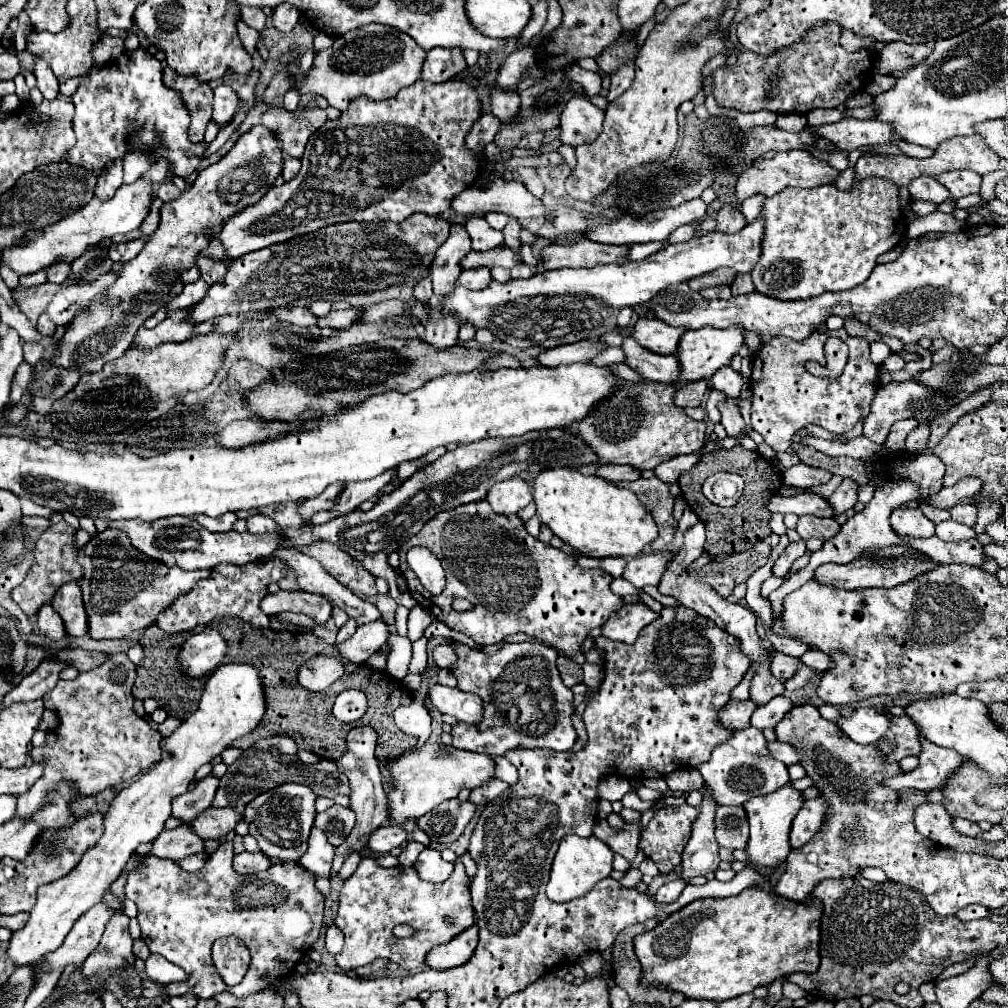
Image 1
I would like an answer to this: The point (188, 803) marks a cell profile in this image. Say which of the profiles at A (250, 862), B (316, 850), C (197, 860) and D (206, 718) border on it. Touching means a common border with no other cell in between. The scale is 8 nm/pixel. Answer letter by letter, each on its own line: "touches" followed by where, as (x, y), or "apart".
A: apart
B: apart
C: apart
D: touches (174, 799)

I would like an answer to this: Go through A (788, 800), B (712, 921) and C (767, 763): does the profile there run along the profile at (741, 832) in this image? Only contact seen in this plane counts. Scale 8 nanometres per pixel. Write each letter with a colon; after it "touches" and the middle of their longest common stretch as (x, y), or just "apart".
A: touches (748, 825)
B: apart
C: touches (730, 805)

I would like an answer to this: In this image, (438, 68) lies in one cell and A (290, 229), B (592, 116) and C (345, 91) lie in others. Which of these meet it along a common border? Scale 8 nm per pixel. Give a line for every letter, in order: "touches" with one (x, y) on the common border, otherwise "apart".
A: touches (438, 82)
B: apart
C: touches (422, 65)

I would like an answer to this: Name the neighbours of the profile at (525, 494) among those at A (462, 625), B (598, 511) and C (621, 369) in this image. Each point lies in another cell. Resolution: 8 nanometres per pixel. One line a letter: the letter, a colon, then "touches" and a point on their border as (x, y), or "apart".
A: touches (496, 511)
B: touches (532, 493)
C: apart

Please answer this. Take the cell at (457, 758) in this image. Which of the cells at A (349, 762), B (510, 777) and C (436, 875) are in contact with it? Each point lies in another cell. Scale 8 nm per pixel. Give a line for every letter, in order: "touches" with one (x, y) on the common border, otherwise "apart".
A: touches (385, 808)
B: touches (493, 765)
C: apart

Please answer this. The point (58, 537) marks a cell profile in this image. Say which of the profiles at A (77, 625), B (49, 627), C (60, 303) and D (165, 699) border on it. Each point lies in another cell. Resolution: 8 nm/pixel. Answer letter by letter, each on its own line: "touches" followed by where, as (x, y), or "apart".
A: touches (60, 586)
B: touches (41, 606)
C: apart
D: apart

